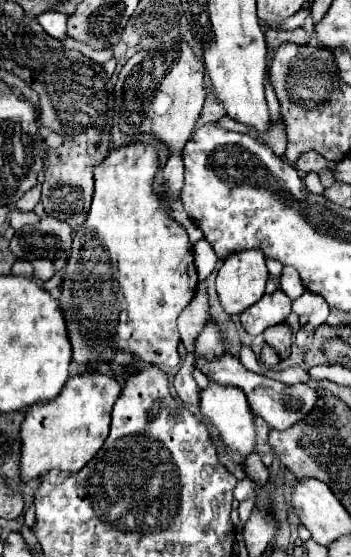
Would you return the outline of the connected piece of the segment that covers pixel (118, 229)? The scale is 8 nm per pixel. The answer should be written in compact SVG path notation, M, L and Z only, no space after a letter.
M145 142L111 150L95 168L91 208L87 220L73 234L69 258L61 270L63 282L59 306L73 346L73 366L97 368L97 364L111 364L111 358L119 350L149 364L163 364L169 368L179 364L177 346L181 338L177 332L177 318L191 302L199 280L187 232L159 208L159 196L151 190L155 174L157 154Z

